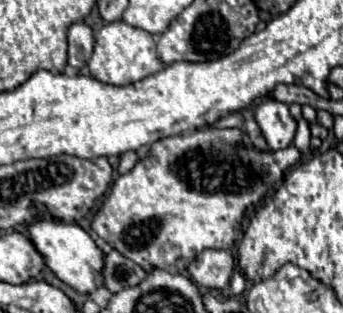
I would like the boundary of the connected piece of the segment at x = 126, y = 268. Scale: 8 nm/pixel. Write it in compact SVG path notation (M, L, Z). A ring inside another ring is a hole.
M112 250L104 258L102 284L110 294L138 286L144 278L146 278L146 272L138 264L134 264L132 260L124 258L120 252Z

